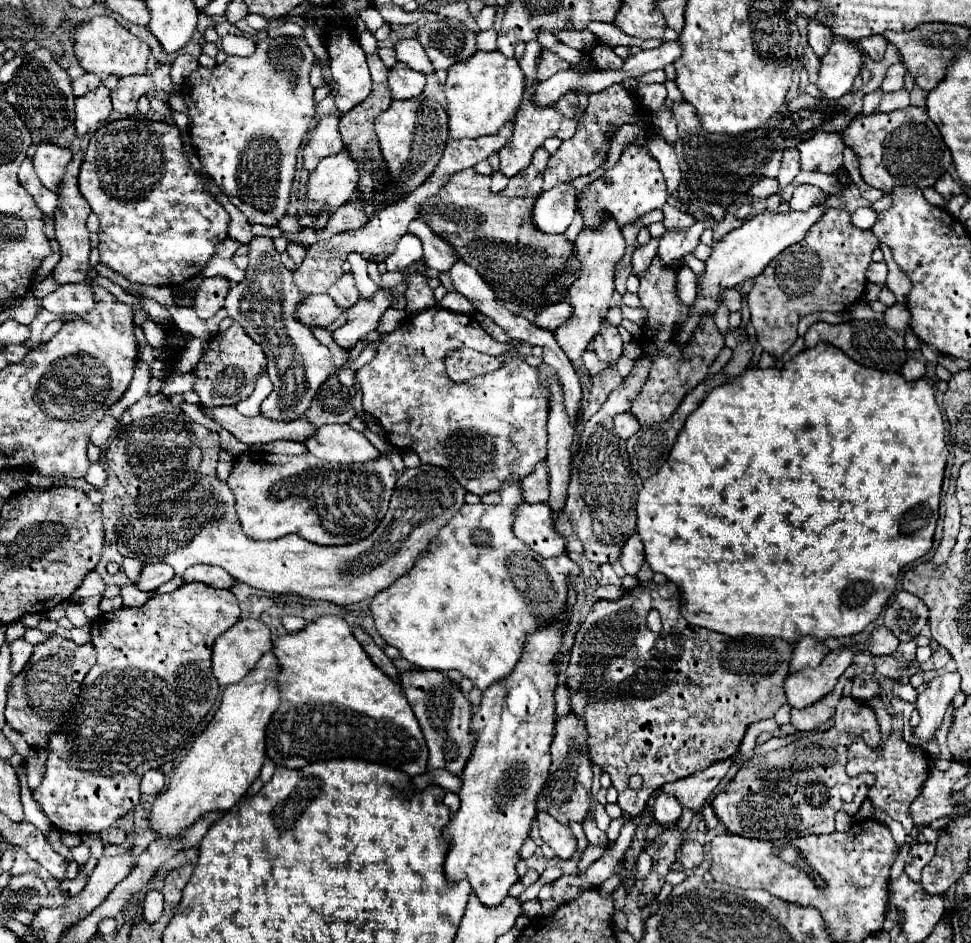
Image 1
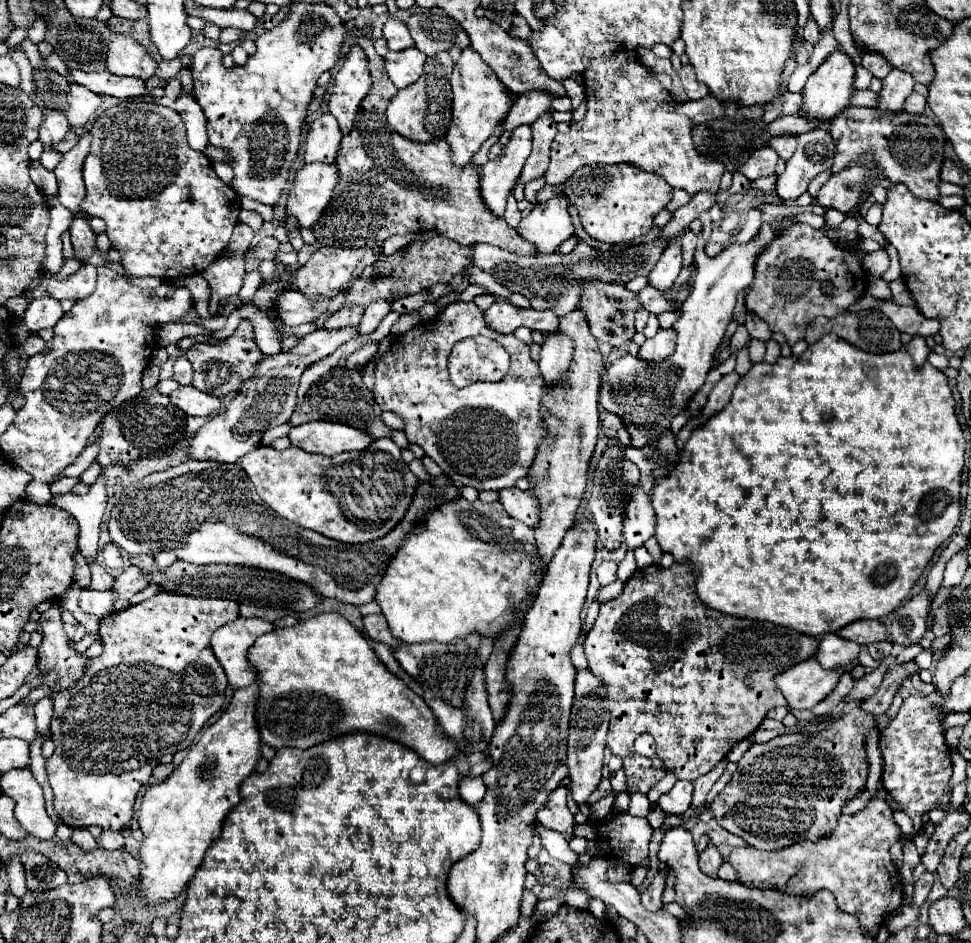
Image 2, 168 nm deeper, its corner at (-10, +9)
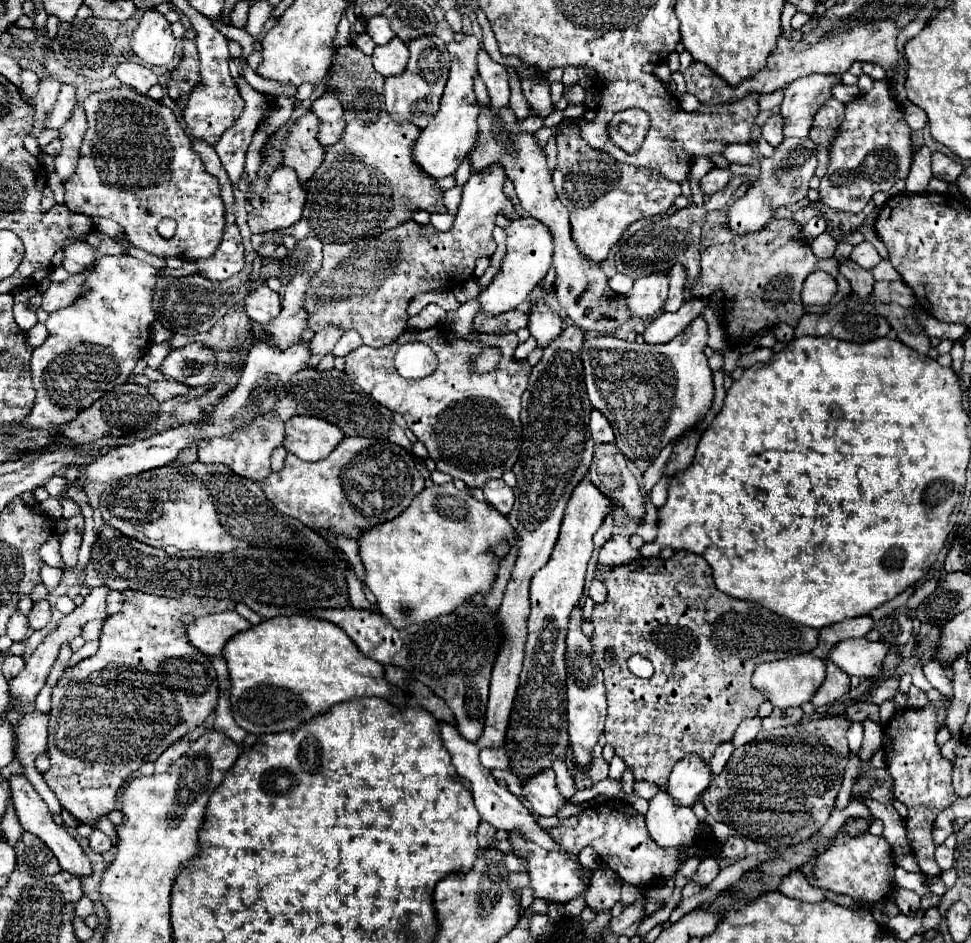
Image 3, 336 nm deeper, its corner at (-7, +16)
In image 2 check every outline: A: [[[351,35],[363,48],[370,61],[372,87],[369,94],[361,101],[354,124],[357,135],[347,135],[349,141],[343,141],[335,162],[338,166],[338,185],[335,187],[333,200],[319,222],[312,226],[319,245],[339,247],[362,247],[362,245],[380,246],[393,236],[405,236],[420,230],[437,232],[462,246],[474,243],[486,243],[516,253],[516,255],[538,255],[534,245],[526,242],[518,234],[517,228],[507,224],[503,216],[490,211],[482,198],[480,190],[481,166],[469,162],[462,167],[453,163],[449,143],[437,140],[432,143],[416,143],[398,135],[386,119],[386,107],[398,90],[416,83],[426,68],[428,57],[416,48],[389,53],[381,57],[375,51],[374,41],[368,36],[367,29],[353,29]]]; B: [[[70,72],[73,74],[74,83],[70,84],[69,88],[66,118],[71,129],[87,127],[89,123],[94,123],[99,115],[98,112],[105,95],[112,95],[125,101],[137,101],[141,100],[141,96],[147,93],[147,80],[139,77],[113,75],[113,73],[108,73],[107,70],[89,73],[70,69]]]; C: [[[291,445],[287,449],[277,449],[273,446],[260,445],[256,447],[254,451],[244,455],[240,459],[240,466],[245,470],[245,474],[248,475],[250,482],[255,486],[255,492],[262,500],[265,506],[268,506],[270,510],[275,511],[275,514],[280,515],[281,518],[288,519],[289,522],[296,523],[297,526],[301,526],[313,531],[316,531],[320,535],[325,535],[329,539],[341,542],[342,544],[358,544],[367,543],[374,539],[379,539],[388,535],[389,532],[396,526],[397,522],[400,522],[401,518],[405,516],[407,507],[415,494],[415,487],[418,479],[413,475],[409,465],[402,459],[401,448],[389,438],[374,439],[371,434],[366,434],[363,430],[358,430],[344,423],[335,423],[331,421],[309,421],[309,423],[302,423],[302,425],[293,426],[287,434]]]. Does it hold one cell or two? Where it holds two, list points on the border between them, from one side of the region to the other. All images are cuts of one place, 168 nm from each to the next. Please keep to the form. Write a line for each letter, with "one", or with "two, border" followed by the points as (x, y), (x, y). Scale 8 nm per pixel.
A: two, border (384, 58), (385, 72), (398, 89)
B: two, border (74, 82), (76, 81), (90, 90), (101, 92), (104, 95)
C: two, border (374, 440), (360, 450), (338, 452), (333, 455), (314, 453), (291, 445)

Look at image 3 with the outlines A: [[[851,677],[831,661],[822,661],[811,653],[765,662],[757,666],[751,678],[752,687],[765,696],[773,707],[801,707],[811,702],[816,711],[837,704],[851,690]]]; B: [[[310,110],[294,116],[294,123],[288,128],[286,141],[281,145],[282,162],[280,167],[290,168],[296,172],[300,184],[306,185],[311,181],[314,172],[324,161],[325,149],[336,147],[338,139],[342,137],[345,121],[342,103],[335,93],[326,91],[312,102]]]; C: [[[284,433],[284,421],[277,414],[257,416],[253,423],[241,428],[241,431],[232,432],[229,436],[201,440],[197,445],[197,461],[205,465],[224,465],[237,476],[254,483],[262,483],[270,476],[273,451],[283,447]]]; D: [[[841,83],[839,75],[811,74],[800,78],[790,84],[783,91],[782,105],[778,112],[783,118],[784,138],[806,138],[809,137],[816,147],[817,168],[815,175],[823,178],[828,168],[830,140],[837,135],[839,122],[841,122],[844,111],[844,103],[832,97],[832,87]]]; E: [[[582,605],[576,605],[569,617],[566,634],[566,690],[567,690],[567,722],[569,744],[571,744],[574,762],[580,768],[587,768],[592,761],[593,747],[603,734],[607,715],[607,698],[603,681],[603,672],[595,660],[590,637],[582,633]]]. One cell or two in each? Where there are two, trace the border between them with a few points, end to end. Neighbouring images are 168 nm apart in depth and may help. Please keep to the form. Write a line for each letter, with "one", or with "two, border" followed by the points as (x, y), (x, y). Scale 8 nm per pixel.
A: two, border (825, 661), (825, 676), (811, 696), (811, 700)
B: two, border (309, 110), (317, 117), (318, 129), (316, 138), (325, 148)
C: one
D: two, border (831, 97), (813, 115), (811, 126), (807, 133), (808, 136)
E: one

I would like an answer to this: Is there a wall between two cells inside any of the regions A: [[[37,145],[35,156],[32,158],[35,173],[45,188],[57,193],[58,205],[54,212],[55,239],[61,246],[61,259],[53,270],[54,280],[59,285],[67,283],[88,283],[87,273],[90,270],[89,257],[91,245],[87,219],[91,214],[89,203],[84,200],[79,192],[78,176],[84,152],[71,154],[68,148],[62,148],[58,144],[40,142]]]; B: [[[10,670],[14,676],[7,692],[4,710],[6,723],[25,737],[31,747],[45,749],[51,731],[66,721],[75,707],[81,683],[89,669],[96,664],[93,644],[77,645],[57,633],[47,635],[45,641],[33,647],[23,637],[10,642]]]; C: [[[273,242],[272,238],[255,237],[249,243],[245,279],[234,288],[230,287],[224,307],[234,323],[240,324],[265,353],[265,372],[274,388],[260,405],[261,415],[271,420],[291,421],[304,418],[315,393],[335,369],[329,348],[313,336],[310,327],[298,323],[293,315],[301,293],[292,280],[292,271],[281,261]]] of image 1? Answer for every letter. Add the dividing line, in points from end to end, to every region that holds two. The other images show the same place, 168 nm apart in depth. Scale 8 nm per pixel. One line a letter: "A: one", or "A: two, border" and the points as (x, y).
A: two, border (72, 155), (66, 164), (57, 193)
B: two, border (33, 647), (26, 664), (14, 677)
C: one

